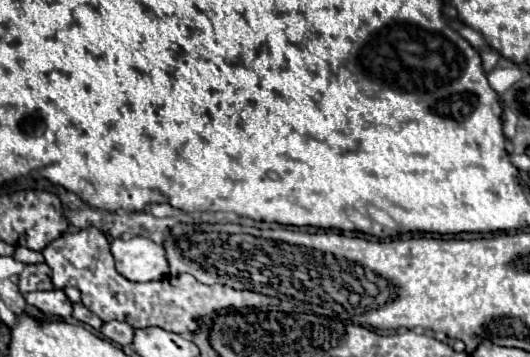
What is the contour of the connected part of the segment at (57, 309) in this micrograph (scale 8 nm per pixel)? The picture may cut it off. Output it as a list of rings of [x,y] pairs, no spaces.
[[[62,290],[52,292],[30,292],[26,294],[26,302],[34,308],[38,308],[46,316],[58,316],[68,318],[72,316],[72,302]]]

